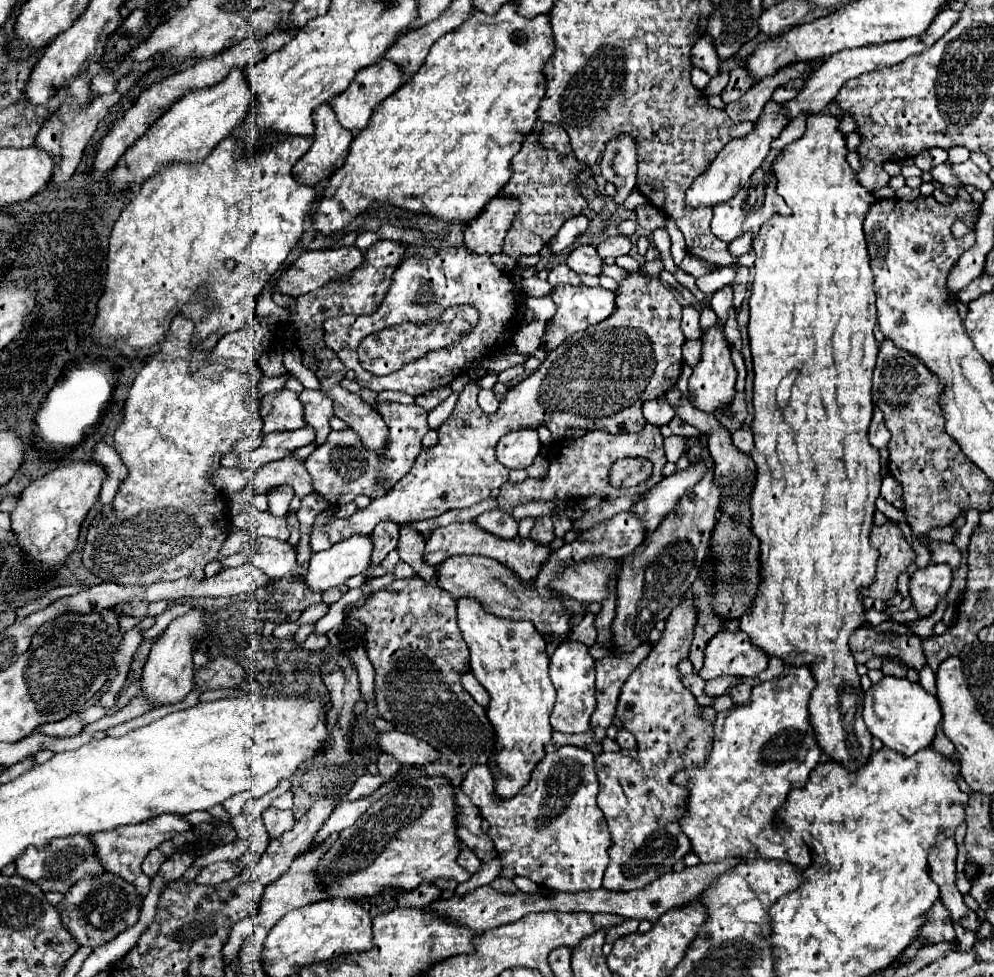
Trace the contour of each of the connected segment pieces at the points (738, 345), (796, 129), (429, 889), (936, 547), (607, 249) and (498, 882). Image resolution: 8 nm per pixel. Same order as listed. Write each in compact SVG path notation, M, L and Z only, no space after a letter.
M729 310L729 339L727 339L731 348L740 351L742 349L742 337L737 322L737 312Z
M799 114L799 116L797 116L797 120L793 120L789 126L785 126L785 130L779 134L779 138L775 138L775 140L773 140L773 148L783 150L787 144L795 142L795 140L803 134L805 118L807 118L807 114Z
M423 882L421 886L417 886L417 890L405 892L405 894L395 894L397 904L399 906L429 906L431 902L435 902L439 898L441 890L435 884Z
M927 542L927 546L929 546L929 552L931 552L935 564L945 562L945 564L951 564L953 570L959 570L959 566L961 566L961 550L955 544L945 544L945 542L929 544Z
M611 236L611 238L607 238L607 240L603 240L601 244L597 244L597 254L599 254L599 258L607 258L607 256L613 256L613 258L617 258L617 256L623 256L623 254L629 254L629 250L631 250L631 242L629 242L629 238L625 238L625 236Z
M497 876L493 882L491 882L491 888L495 888L497 892L503 892L503 894L517 894L517 886L509 880L509 878L501 878Z

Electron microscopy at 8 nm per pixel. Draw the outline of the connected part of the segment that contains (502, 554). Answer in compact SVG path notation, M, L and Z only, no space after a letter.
M467 522L467 524L451 524L445 528L437 528L431 532L427 544L425 544L425 562L429 562L431 566L441 564L445 558L455 556L455 554L479 554L479 556L489 556L495 558L499 562L505 562L509 568L515 570L515 574L521 580L535 580L541 564L549 558L551 550L549 546L541 546L537 542L533 542L531 538L513 538L513 540L503 540L497 538L485 530L481 530L479 526L475 526L475 522Z

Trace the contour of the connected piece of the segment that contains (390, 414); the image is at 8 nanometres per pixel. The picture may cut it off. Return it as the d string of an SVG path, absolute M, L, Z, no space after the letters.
M385 402L381 404L381 414L385 416L385 424L389 426L389 444L385 456L363 454L359 436L355 436L355 432L347 428L341 432L331 430L327 442L315 448L315 452L305 460L305 468L313 478L313 490L319 492L327 502L347 504L353 502L359 494L365 494L369 498L381 496L379 480L387 482L387 488L391 488L397 478L407 474L407 470L413 466L415 456L421 452L421 438L429 432L427 410L417 404L403 406L395 402Z

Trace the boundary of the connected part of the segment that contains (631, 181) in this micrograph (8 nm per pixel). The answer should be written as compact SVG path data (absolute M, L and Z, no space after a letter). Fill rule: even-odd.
M629 136L609 140L601 154L601 176L617 186L615 202L623 204L627 194L637 186L637 142Z

